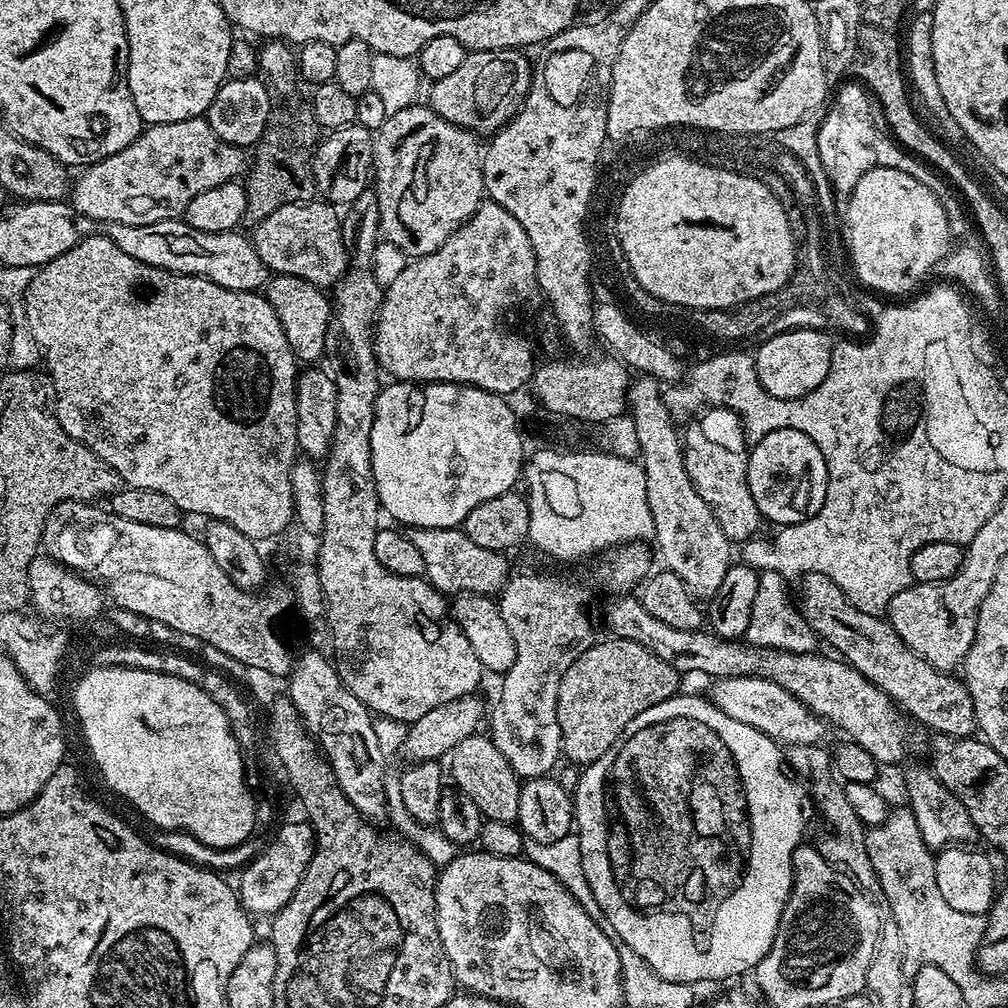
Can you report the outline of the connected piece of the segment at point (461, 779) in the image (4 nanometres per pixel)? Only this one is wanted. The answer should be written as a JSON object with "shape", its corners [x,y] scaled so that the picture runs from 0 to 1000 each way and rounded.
{"shape":[[[473,728],[466,732],[458,732],[454,740],[446,748],[448,754],[448,766],[446,762],[446,774],[456,781],[456,786],[464,790],[464,794],[469,798],[471,805],[477,811],[512,817],[514,812],[514,788],[518,777],[517,771],[498,752],[498,744],[490,740],[487,729]]]}

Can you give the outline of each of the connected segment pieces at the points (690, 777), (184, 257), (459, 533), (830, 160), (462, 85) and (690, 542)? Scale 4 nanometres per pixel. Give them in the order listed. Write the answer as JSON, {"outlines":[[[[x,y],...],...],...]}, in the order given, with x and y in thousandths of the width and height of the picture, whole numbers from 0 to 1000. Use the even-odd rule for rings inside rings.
{"outlines":[[[[678,688],[666,690],[664,694],[653,696],[653,700],[645,700],[645,704],[637,704],[637,708],[617,724],[609,740],[574,767],[569,783],[569,821],[576,833],[581,874],[620,938],[625,938],[658,971],[690,978],[693,972],[722,972],[737,964],[745,965],[764,942],[776,903],[786,886],[786,848],[797,834],[794,832],[798,829],[798,794],[800,798],[799,783],[784,769],[775,739],[769,734],[748,724],[748,720],[740,720],[716,708],[705,693]]],[[[173,217],[167,219],[152,220],[148,223],[123,223],[121,220],[109,219],[101,226],[102,233],[117,244],[129,256],[137,256],[145,264],[160,266],[166,270],[175,270],[185,274],[200,274],[224,287],[234,287],[237,290],[255,289],[267,278],[268,271],[252,248],[249,237],[245,233],[235,229],[229,230],[204,230],[193,228],[182,218]]],[[[455,523],[405,524],[403,531],[419,550],[421,571],[425,578],[438,589],[469,587],[475,591],[491,592],[506,574],[505,553],[501,549],[482,546],[482,542],[466,538],[464,531]]],[[[852,81],[844,82],[835,84],[829,100],[825,104],[824,102],[820,104],[819,129],[813,132],[815,165],[819,169],[825,186],[830,211],[833,212],[840,211],[845,189],[847,185],[851,185],[851,177],[855,177],[855,173],[868,167],[886,167],[897,170],[897,163],[893,163],[893,159],[897,159],[901,153],[884,134],[875,130],[871,119],[871,124],[869,124],[869,119],[865,116],[867,103],[857,84]]],[[[495,48],[489,52],[465,51],[458,65],[443,77],[428,80],[424,102],[442,121],[465,127],[473,133],[491,133],[516,111],[528,84],[529,64],[524,64],[515,48]]],[[[641,372],[631,376],[626,378],[623,387],[623,405],[629,419],[629,427],[633,431],[633,456],[641,470],[641,498],[645,498],[645,510],[649,514],[649,540],[655,543],[655,552],[659,555],[658,563],[673,569],[673,573],[677,573],[677,577],[691,596],[702,597],[712,585],[712,581],[716,581],[720,565],[728,559],[728,540],[720,534],[720,530],[716,530],[712,514],[708,514],[704,502],[696,498],[692,486],[688,486],[688,478],[685,478],[685,470],[681,470],[677,433],[673,425],[671,429],[672,418],[661,403],[656,379]]]]}

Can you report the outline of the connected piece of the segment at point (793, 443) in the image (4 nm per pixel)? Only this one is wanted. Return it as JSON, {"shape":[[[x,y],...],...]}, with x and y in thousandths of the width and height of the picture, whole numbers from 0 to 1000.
{"shape":[[[773,425],[767,429],[758,429],[755,434],[750,441],[745,441],[740,452],[744,490],[748,490],[748,498],[752,498],[755,513],[759,517],[767,516],[770,522],[791,520],[808,514],[808,510],[812,510],[812,506],[815,506],[815,498],[819,494],[821,485],[821,467],[819,458],[815,454],[815,446],[812,446],[812,442],[808,442],[808,438],[804,435],[800,435],[800,431],[796,431],[796,427],[787,425]]]}

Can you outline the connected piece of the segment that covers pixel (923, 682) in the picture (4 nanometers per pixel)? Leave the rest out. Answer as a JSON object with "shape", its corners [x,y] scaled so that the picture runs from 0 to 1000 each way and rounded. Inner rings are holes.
{"shape":[[[801,567],[793,579],[792,602],[794,608],[810,627],[811,632],[816,638],[818,635],[826,643],[824,646],[830,652],[836,653],[844,663],[851,665],[863,677],[867,677],[867,681],[876,685],[885,693],[885,697],[900,707],[910,719],[912,719],[911,717],[918,718],[919,721],[926,722],[924,724],[926,727],[949,732],[963,731],[969,725],[966,692],[962,692],[962,685],[955,674],[948,672],[947,675],[947,670],[932,667],[927,661],[923,661],[923,657],[916,655],[911,648],[904,647],[895,637],[893,630],[885,624],[880,614],[851,605],[851,601],[844,599],[839,593],[839,589],[835,589],[833,582],[823,573],[819,573],[819,569]]]}

